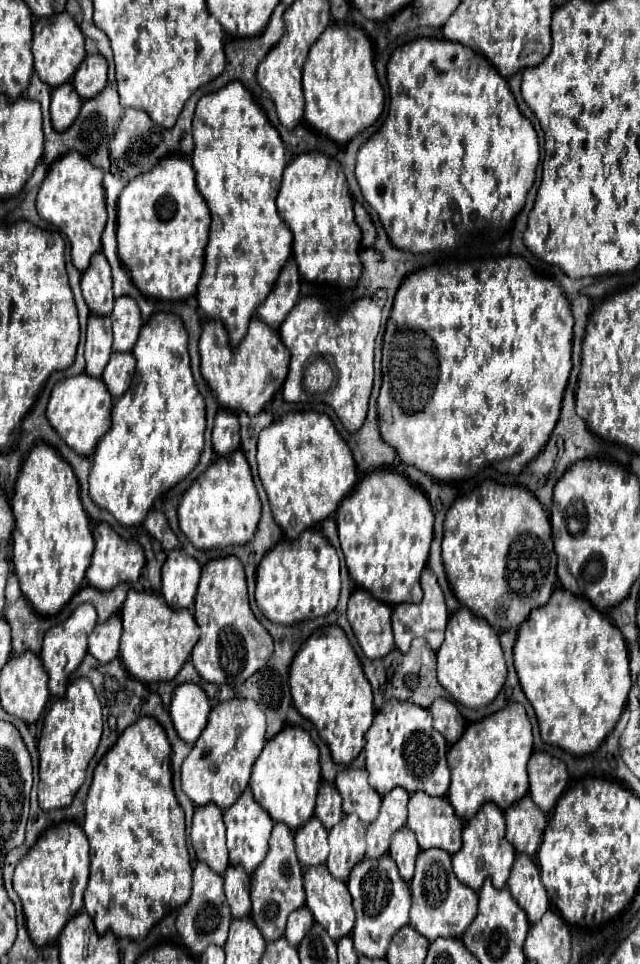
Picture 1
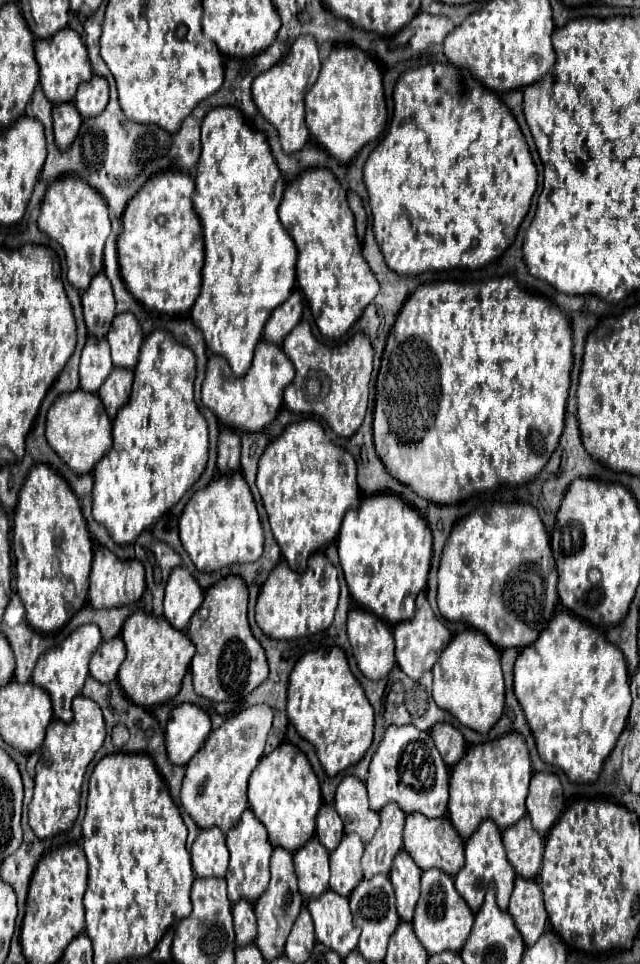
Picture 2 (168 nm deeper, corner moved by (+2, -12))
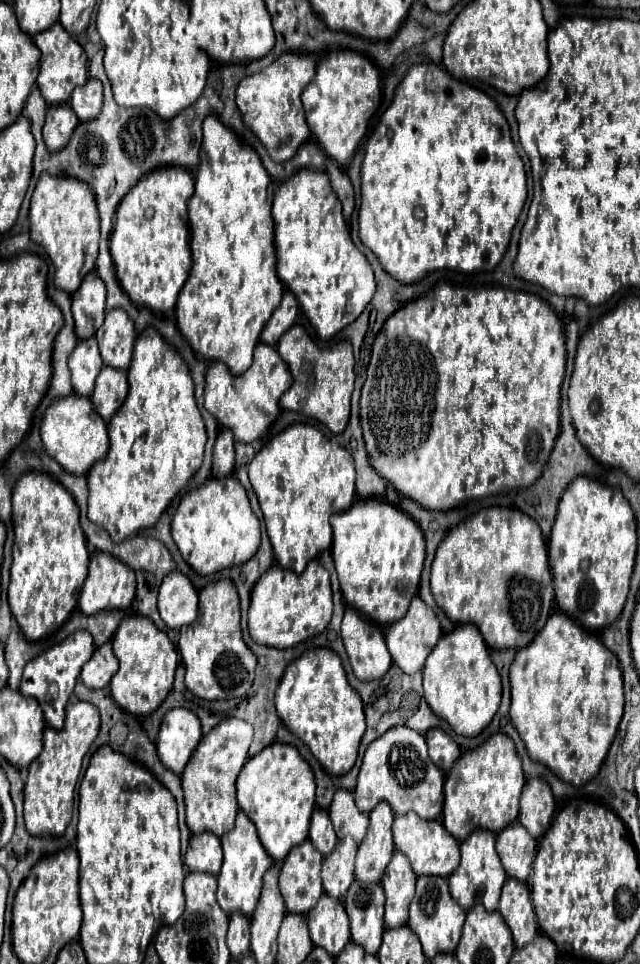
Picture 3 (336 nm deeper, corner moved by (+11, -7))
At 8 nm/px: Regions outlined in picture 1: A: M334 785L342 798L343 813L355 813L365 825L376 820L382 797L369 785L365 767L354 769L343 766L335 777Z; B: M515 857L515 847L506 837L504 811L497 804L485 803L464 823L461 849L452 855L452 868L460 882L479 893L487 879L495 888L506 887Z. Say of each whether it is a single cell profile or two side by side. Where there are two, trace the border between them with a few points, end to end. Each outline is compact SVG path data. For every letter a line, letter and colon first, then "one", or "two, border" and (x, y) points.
A: one
B: one

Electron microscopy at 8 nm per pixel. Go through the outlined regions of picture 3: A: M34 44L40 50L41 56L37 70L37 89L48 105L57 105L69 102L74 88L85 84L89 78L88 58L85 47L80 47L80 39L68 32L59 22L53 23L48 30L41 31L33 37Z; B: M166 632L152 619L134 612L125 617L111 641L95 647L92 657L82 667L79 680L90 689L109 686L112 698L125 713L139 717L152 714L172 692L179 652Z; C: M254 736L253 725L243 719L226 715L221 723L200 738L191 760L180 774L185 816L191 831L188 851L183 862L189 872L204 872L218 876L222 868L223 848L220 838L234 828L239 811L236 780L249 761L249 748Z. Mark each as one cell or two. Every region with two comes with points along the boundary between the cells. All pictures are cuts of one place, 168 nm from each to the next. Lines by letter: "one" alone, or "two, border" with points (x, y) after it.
A: one
B: two, border (111, 641), (113, 654), (118, 661), (118, 667), (109, 680), (109, 685)
C: two, border (191, 834), (209, 831), (218, 838)

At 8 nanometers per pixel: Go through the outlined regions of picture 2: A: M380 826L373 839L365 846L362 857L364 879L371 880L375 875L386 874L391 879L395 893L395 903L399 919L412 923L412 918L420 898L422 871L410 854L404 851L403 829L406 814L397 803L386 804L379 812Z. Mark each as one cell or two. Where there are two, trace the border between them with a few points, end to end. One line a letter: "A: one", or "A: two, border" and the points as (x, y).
A: two, border (403, 849), (394, 857), (390, 872), (387, 874)

